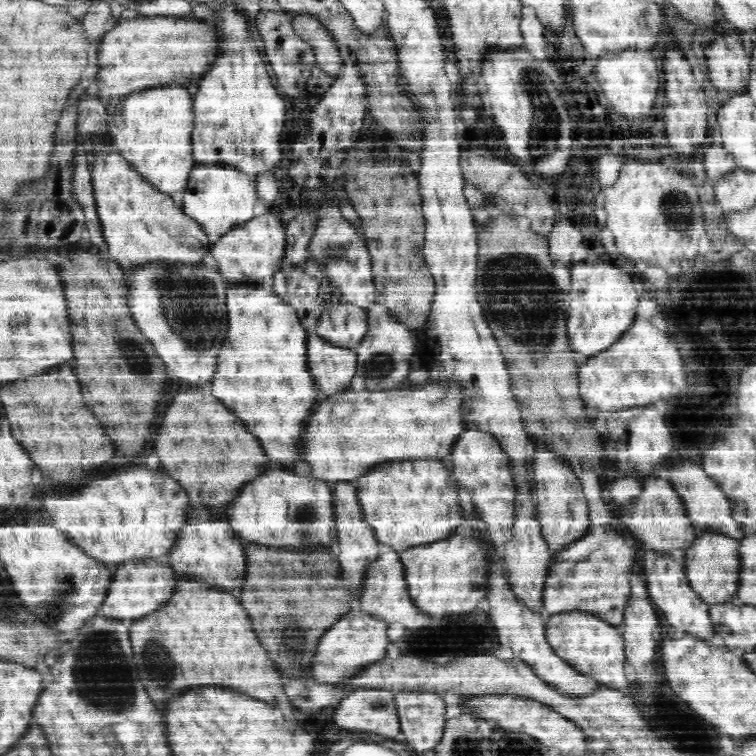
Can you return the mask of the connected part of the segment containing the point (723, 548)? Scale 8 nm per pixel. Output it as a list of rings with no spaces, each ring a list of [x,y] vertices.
[[[704,534],[696,540],[694,548],[688,550],[684,562],[687,564],[688,579],[692,589],[702,600],[710,604],[732,602],[740,592],[743,565],[740,561],[740,541],[722,536],[722,534]]]

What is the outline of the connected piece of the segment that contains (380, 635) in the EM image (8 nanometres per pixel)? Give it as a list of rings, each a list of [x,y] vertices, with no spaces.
[[[357,609],[346,613],[338,623],[328,629],[318,648],[314,664],[314,680],[332,682],[332,684],[351,681],[360,672],[364,672],[370,664],[379,663],[386,656],[386,648],[391,642],[388,629],[389,624],[378,616]]]

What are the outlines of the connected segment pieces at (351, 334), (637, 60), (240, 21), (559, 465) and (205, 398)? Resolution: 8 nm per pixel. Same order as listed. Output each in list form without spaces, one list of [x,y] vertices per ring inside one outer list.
[[[350,306],[350,314],[346,318],[346,324],[334,326],[330,311],[322,313],[318,324],[311,330],[321,336],[324,341],[339,347],[354,349],[358,346],[369,329],[369,308],[366,306]]]
[[[622,51],[616,56],[602,56],[596,68],[596,78],[606,92],[606,98],[622,116],[652,116],[662,86],[656,58],[648,52]]]
[[[230,3],[226,5],[212,19],[226,34],[224,56],[200,82],[194,98],[194,156],[206,160],[228,160],[200,164],[228,164],[244,174],[264,174],[276,170],[284,160],[282,142],[286,136],[288,108],[266,72],[267,62],[262,60],[257,49],[250,46],[253,43],[240,8]]]
[[[546,448],[543,451],[536,451],[534,470],[534,500],[536,501],[534,512],[548,550],[552,556],[556,556],[587,534],[591,527],[589,504],[583,484],[576,478],[574,469],[566,466],[560,458]]]
[[[196,386],[182,390],[174,398],[172,406],[168,408],[168,412],[162,420],[158,440],[154,446],[156,446],[156,452],[174,452],[174,454],[160,454],[162,462],[164,462],[164,470],[190,494],[192,508],[200,510],[202,515],[206,512],[208,516],[220,520],[229,520],[229,513],[226,512],[248,482],[273,470],[269,466],[271,463],[268,460],[269,456],[264,454],[264,446],[260,444],[260,440],[256,440],[254,434],[248,432],[248,426],[238,418],[238,415],[232,410],[228,410],[224,404],[220,404],[220,400],[210,396],[210,390],[204,392]]]

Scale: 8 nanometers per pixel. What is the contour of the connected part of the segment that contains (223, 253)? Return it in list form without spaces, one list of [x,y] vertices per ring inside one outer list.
[[[270,213],[256,216],[249,222],[238,225],[222,235],[222,240],[212,248],[212,256],[220,262],[220,270],[230,284],[246,285],[248,288],[264,288],[266,292],[274,292],[273,276],[280,270],[288,248],[287,223],[282,214]]]

